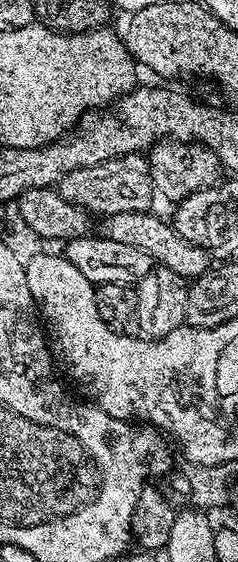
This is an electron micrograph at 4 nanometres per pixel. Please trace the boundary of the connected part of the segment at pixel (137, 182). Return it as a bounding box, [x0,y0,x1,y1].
[57,154,157,217]

